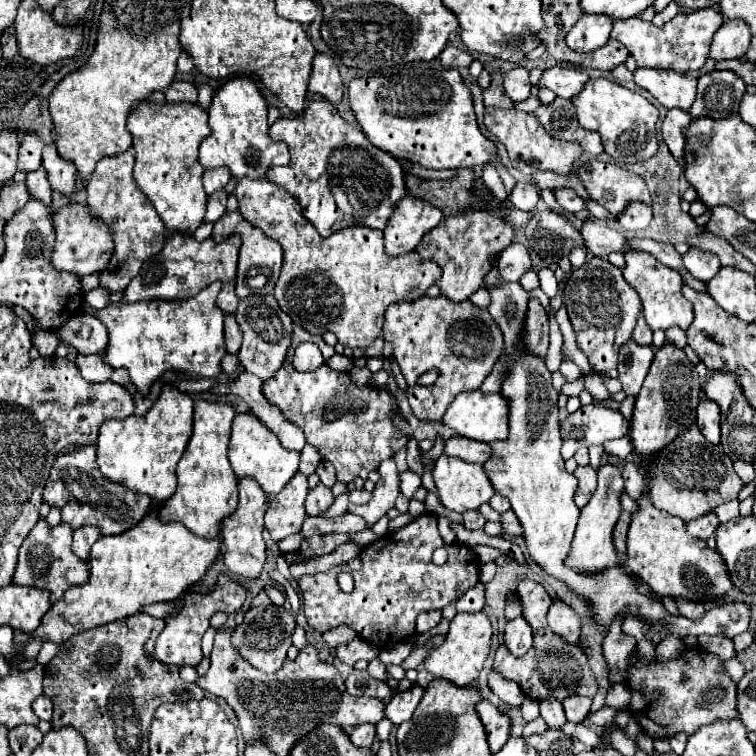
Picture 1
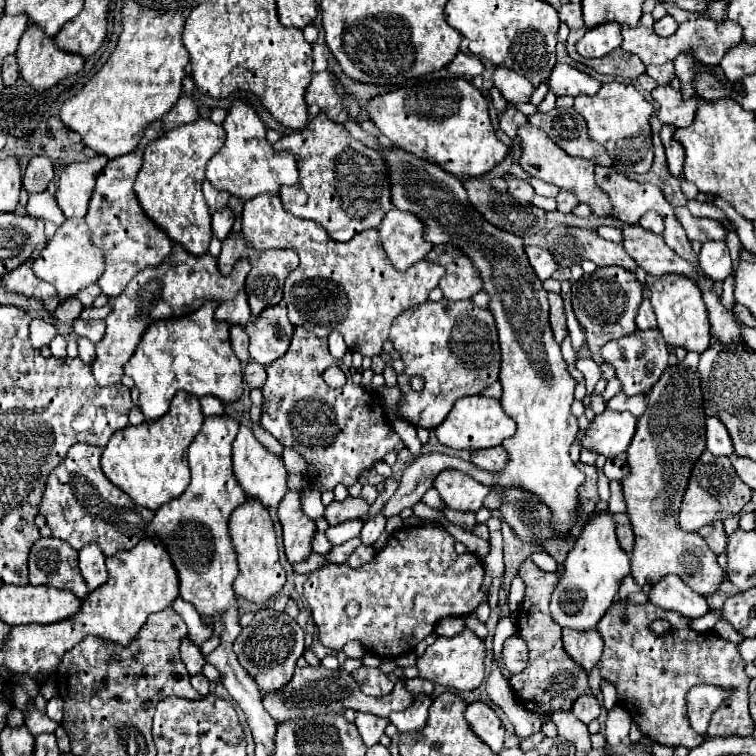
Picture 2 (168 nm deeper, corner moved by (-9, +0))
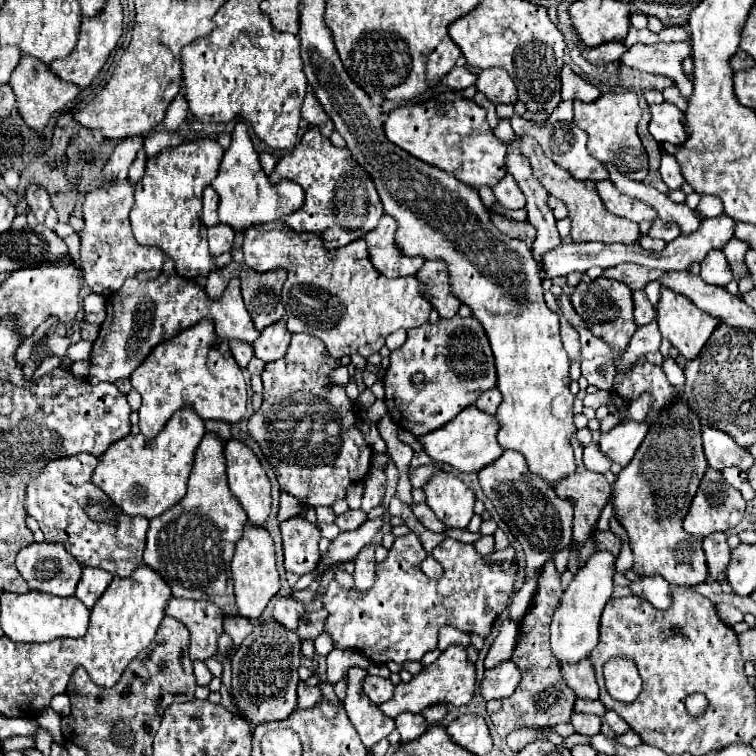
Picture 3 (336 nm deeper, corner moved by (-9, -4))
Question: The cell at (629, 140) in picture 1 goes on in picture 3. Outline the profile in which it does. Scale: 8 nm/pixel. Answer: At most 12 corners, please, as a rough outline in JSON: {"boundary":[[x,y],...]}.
{"boundary":[[605,92],[573,102],[587,150],[643,182],[637,94]]}

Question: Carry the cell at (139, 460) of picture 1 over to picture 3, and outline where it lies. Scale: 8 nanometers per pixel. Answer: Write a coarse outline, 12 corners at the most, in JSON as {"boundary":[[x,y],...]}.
{"boundary":[[191,406],[157,440],[127,434],[93,482],[129,516],[185,496],[203,420]]}

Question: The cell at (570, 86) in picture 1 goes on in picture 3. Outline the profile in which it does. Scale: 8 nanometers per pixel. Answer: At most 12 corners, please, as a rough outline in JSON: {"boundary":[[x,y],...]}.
{"boundary":[[567,64],[561,70],[561,98],[593,102],[601,92]]}

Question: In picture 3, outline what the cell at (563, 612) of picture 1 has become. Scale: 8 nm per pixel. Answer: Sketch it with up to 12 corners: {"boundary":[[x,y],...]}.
{"boundary":[[589,658],[561,664],[561,674],[579,698],[599,698]]}

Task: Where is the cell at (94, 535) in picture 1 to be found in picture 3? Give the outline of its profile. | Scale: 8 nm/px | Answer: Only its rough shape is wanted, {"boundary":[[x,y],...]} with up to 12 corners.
{"boundary":[[83,568],[75,596],[93,608],[113,576]]}

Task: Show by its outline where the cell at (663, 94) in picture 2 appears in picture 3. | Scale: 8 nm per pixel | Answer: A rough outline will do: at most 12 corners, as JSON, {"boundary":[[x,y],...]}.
{"boundary":[[653,104],[649,132],[659,144],[683,144],[683,112]]}

